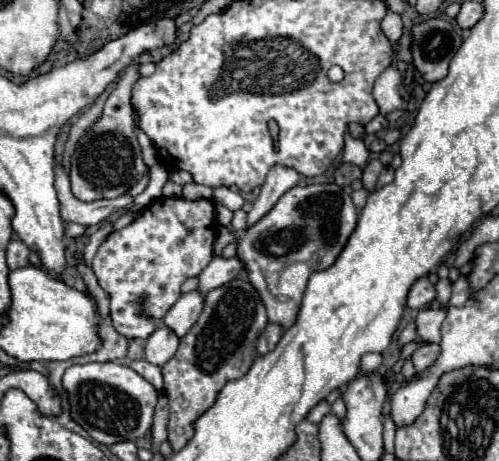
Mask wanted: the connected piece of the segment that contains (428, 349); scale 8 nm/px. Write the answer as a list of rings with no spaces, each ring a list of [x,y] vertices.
[[[419,343],[419,347],[411,355],[411,361],[413,361],[417,375],[423,373],[425,369],[429,369],[437,361],[439,351],[441,351],[441,347],[437,343]]]

